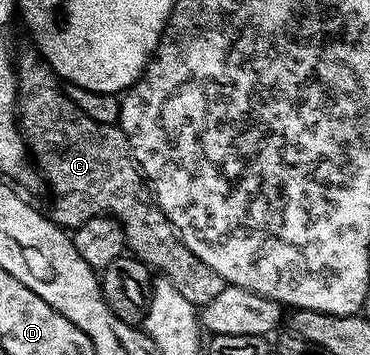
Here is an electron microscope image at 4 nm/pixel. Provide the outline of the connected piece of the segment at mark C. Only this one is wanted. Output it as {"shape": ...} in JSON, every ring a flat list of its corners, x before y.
{"shape":[[39,52,32,53,25,54,22,58,20,55,19,58,19,98,24,103,19,110,19,122,35,155,36,165,39,170,41,165,42,172,49,177,49,182,53,185,53,221,59,226,76,228,92,218,105,215,116,218,123,228,125,245,132,257,145,263,150,271,156,272,160,277,171,280,171,284,175,284,175,288,179,288,179,292,193,306,200,308,211,304,211,300,215,300,215,296,219,296,219,292,223,292,227,285,223,276,207,268,207,264,203,264,203,260,199,260,195,252,191,252,181,243,176,228,170,224,161,207,157,205,152,189,141,173,141,167,134,162,133,150,120,125,99,124,91,120,87,112,83,112,69,99,68,93,63,89,62,79,57,77,51,63]]}

